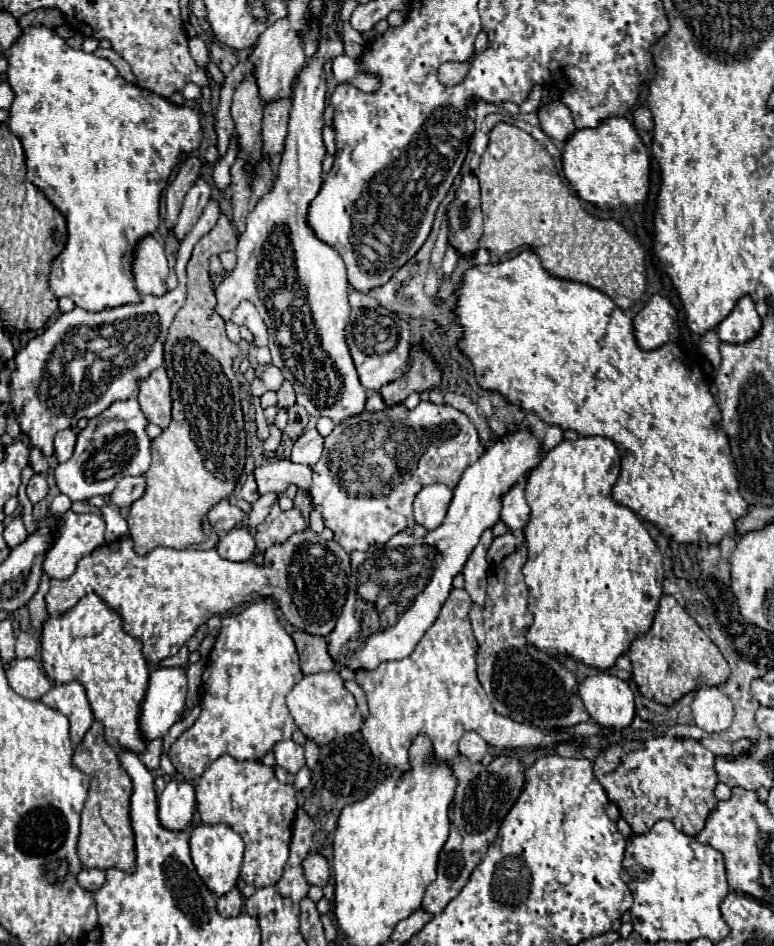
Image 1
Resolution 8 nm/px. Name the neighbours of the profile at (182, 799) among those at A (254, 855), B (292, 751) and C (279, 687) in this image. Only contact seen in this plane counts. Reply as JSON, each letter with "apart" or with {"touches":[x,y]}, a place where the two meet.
{"A":{"touches":[195,800]},"B":"apart","C":{"touches":[185,778]}}

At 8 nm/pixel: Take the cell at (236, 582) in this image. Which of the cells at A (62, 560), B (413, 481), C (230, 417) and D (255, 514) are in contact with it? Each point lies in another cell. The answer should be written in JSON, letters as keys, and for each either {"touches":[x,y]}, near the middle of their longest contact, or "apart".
{"A":{"touches":[77,563]},"B":{"touches":[341,546]},"C":{"touches":[165,546]},"D":"apart"}

